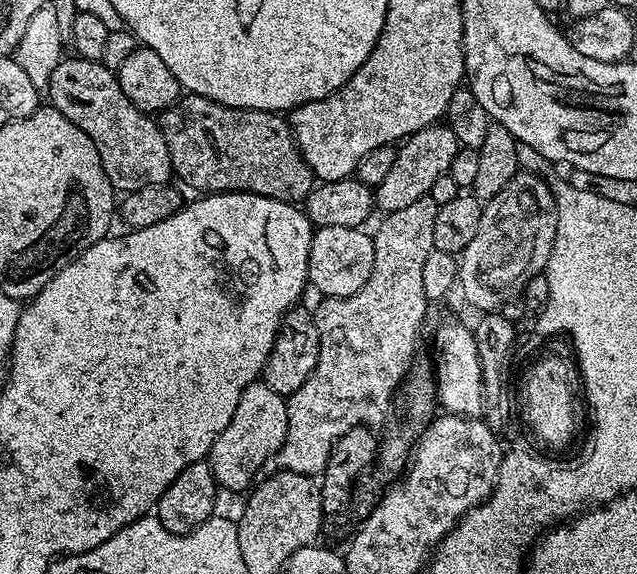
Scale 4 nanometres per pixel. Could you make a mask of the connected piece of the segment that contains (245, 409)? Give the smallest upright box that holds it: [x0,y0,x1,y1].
[206,379,288,490]

